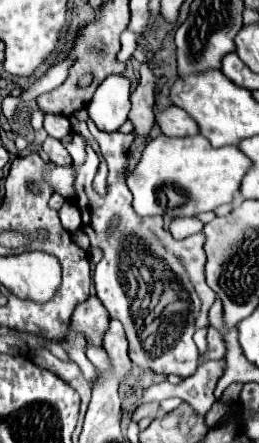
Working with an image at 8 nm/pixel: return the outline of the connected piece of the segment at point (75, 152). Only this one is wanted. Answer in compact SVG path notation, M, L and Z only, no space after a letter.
M69 133L66 137L61 139L61 142L63 142L63 145L72 156L74 165L80 166L85 162L86 151L82 137L75 133Z

